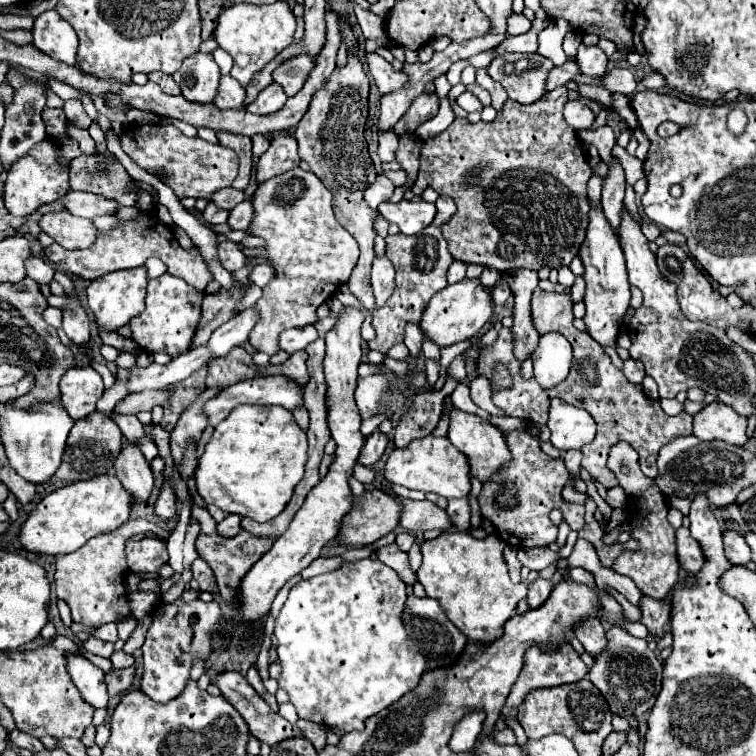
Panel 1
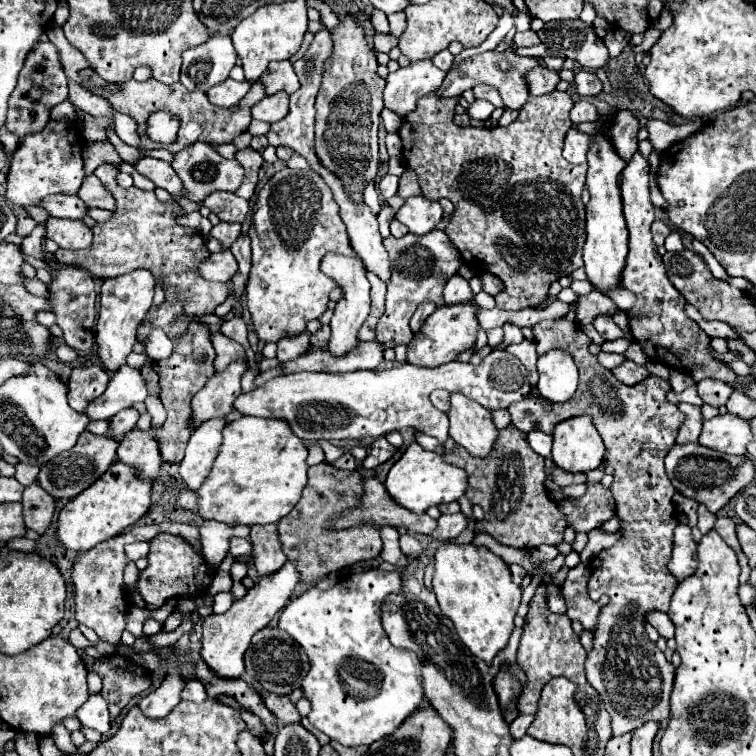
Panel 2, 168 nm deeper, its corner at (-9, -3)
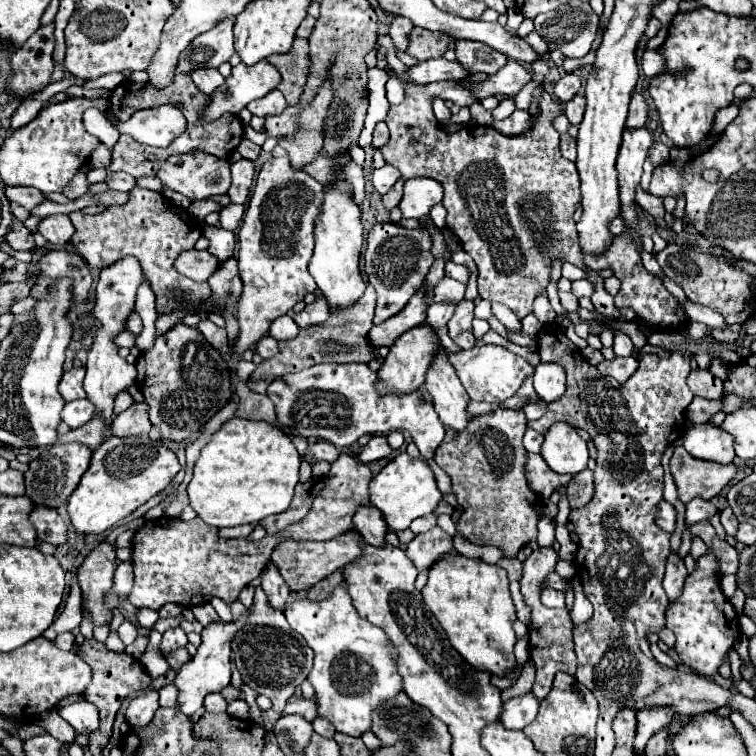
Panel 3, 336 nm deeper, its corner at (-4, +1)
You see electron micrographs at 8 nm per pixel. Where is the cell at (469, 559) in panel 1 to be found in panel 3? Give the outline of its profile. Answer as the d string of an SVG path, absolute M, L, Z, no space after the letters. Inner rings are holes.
M449 552L443 560L431 566L423 598L441 628L447 632L451 646L469 660L473 668L501 676L515 666L513 646L517 636L513 632L513 622L517 616L509 596L509 578L501 566L487 564L481 558L467 558L459 552Z

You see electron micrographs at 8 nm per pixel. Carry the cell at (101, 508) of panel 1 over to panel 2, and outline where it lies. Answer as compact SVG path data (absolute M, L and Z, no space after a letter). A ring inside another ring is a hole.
M116 460L110 464L110 472L100 476L92 486L72 498L60 512L58 518L58 540L76 552L88 552L96 544L124 532L128 526L138 522L150 508L152 480L142 480L138 470Z

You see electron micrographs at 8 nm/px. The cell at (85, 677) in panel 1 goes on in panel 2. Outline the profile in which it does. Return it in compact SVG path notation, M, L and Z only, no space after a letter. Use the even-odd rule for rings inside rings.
M90 696L82 708L78 708L76 718L82 726L97 730L105 734L110 730L110 716L108 716L108 704L102 696Z

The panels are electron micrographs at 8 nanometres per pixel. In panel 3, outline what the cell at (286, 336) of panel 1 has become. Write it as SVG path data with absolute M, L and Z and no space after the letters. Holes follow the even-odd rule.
M265 336L263 340L257 342L257 352L263 356L263 358L271 358L279 352L279 346L277 346L277 340L271 338L271 336Z

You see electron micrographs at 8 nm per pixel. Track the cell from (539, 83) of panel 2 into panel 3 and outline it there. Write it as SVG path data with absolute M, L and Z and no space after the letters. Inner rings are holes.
M509 60L509 64L505 64L499 72L487 76L485 82L475 86L473 94L479 100L487 98L487 96L497 96L497 94L499 96L517 96L519 90L531 80L533 80L533 76L525 64Z

